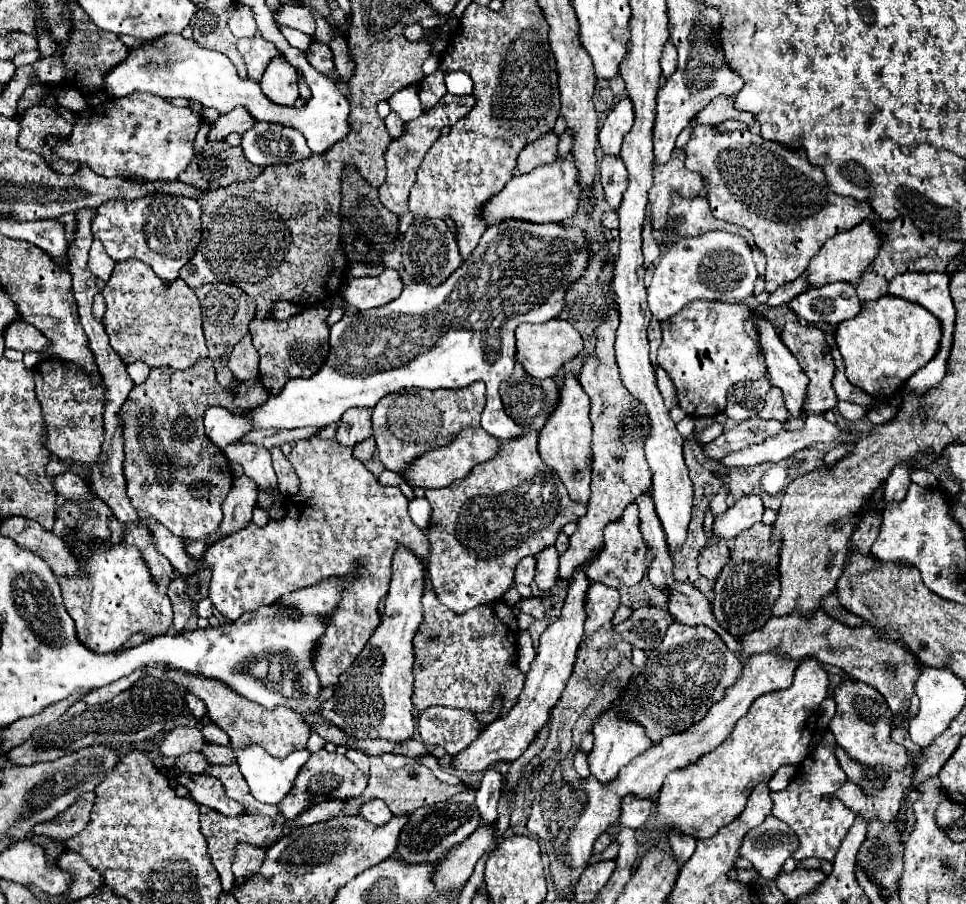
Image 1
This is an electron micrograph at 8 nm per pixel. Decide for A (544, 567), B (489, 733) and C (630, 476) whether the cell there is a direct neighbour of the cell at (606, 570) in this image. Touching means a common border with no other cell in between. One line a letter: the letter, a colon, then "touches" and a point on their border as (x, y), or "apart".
A: apart
B: touches (587, 575)
C: touches (604, 528)

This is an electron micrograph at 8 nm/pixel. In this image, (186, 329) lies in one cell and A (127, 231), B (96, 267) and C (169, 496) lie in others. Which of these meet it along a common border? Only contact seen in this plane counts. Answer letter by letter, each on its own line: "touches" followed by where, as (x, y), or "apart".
A: touches (149, 266)
B: touches (112, 272)
C: touches (179, 369)

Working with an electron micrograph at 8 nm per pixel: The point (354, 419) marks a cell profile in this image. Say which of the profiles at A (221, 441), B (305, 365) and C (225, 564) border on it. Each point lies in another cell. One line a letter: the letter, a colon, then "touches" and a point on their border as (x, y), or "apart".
A: touches (353, 407)
B: apart
C: touches (343, 444)

